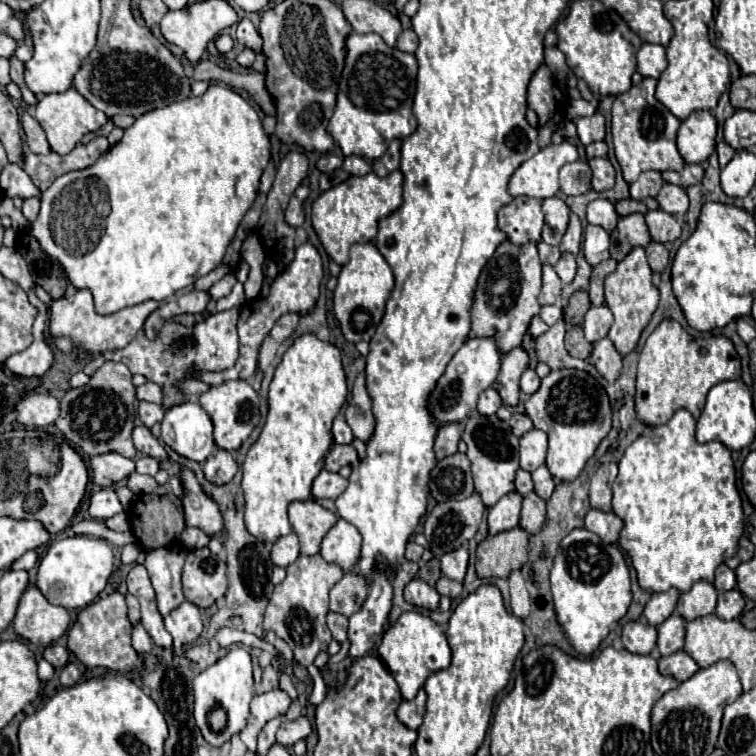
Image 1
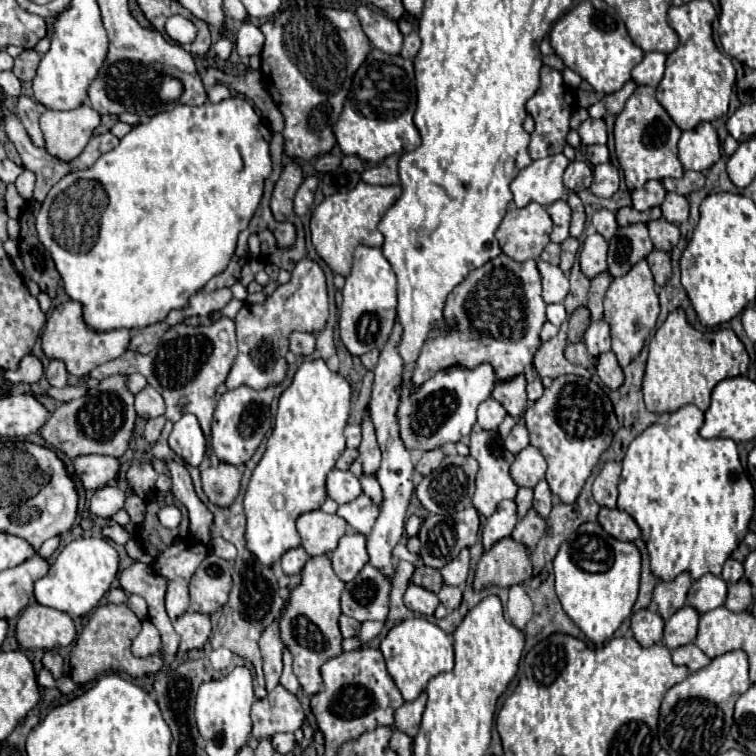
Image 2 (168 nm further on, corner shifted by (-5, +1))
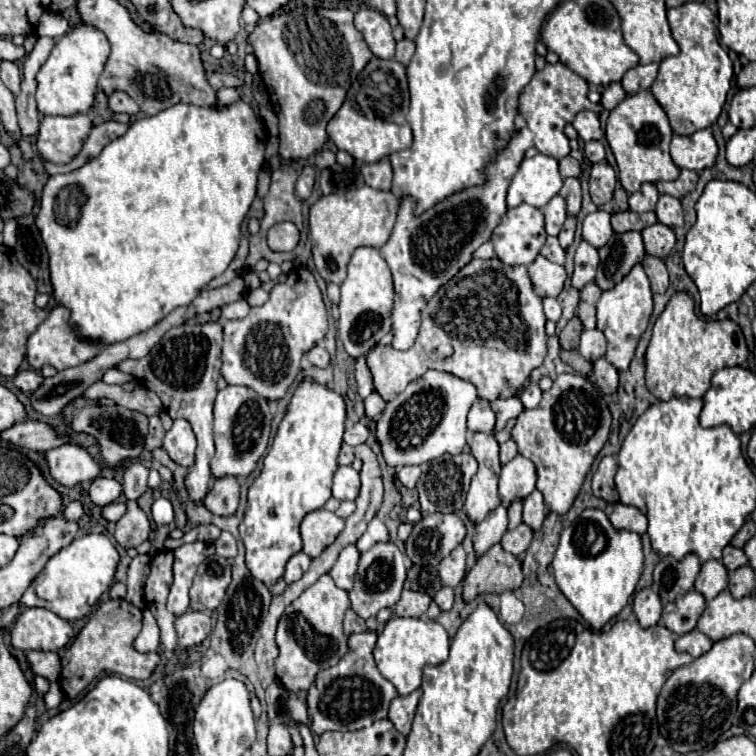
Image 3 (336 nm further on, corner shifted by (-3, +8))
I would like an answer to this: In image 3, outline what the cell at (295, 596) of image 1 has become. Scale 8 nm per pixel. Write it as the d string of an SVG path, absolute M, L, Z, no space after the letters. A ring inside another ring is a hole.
M323 574L285 608L275 634L275 644L279 648L279 656L275 658L275 672L285 690L297 694L307 692L317 672L331 668L345 656L349 646L343 632L343 616L349 606L347 592L337 588L329 574Z

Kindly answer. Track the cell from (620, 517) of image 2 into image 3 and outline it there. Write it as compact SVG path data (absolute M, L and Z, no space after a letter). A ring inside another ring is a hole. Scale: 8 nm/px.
M613 502L613 504L607 504L605 514L611 520L613 528L617 530L631 530L637 534L643 534L647 530L647 516L635 506Z

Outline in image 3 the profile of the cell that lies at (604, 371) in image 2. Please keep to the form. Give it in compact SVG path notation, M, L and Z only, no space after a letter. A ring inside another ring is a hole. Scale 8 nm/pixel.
M599 358L597 362L593 362L593 376L595 376L603 394L615 394L617 392L619 372L605 358Z

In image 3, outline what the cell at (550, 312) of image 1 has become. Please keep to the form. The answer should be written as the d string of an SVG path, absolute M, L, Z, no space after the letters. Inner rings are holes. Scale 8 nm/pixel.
M543 298L543 308L545 308L545 316L547 320L557 322L561 318L561 306L555 298Z

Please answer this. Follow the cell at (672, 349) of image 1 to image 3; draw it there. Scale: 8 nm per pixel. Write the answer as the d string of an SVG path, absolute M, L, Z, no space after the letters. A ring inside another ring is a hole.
M675 292L667 302L665 310L653 326L653 336L647 346L647 388L659 400L669 400L671 396L689 396L701 398L711 382L711 376L725 366L739 366L747 360L749 348L745 344L743 332L733 320L705 320L695 312L695 302L687 292Z

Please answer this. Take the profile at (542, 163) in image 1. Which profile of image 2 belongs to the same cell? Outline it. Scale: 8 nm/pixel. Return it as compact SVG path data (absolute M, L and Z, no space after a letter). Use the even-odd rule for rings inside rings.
M559 153L537 159L529 167L521 169L519 175L511 181L513 203L517 207L525 207L529 201L549 205L561 199L565 191L563 171L567 169L567 165L569 159Z

